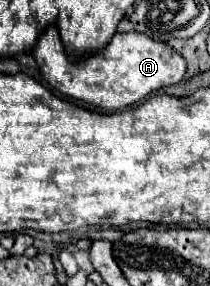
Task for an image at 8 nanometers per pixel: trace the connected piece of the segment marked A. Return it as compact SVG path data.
M49 26L39 36L39 42L31 54L37 60L43 72L43 78L53 88L57 88L69 98L75 98L105 110L127 108L131 104L145 100L151 92L179 84L187 70L183 56L177 54L167 42L157 42L139 32L115 34L113 40L101 50L101 54L97 52L97 54L91 54L89 58L83 58L81 62L69 62L57 28Z

